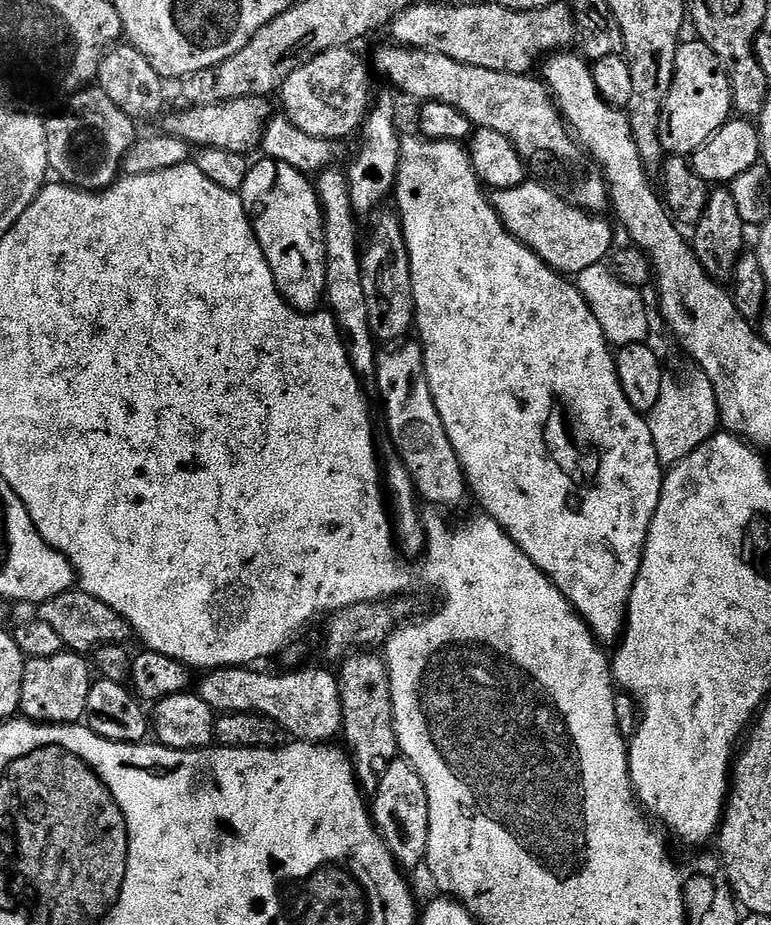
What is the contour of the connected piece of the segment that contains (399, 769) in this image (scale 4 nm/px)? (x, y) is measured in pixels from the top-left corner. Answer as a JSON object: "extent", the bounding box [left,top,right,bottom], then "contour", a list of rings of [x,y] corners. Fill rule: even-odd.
{"extent":[374,758,430,869],"contour":[[[398,758],[388,767],[375,789],[374,819],[397,863],[405,869],[425,863],[430,838],[430,798],[419,772],[407,759]]]}

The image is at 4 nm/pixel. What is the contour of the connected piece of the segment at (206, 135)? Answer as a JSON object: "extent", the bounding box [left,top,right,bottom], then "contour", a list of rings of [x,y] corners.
{"extent":[163,96,272,154],"contour":[[[247,96],[238,100],[228,100],[223,104],[207,104],[188,108],[185,112],[173,111],[163,117],[163,131],[169,136],[185,140],[200,150],[217,148],[227,152],[249,154],[264,140],[268,119],[272,116],[271,99],[263,96]]]}

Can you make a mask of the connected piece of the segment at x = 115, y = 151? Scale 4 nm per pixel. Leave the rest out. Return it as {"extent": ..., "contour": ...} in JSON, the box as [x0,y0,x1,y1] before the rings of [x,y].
{"extent":[46,90,138,192],"contour":[[[85,90],[79,93],[78,101],[80,100],[80,105],[77,106],[76,112],[72,112],[69,116],[60,116],[64,114],[56,114],[56,116],[51,121],[50,119],[47,121],[46,127],[48,130],[48,165],[51,168],[53,173],[56,172],[61,176],[63,183],[65,185],[71,186],[82,192],[103,192],[115,185],[117,181],[121,179],[122,174],[120,174],[121,170],[125,167],[126,161],[128,157],[132,154],[133,149],[136,148],[138,144],[138,135],[136,136],[136,128],[138,128],[137,121],[132,120],[126,113],[124,113],[120,107],[116,105],[109,98],[107,91],[99,90],[100,92],[92,92],[93,90]]]}

